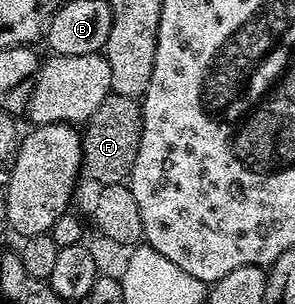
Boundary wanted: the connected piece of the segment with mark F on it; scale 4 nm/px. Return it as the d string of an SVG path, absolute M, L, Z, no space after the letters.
M115 93L108 95L82 127L80 148L84 157L83 174L96 185L123 184L132 174L143 132L144 113L141 104L130 97Z

